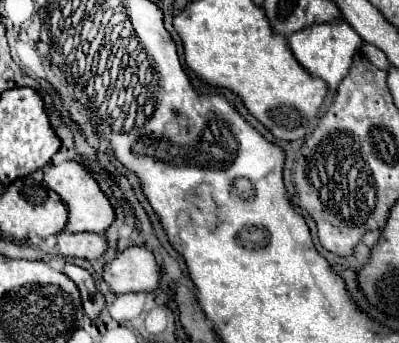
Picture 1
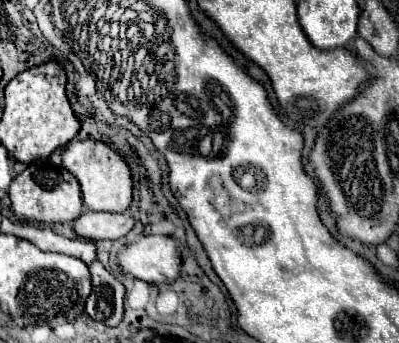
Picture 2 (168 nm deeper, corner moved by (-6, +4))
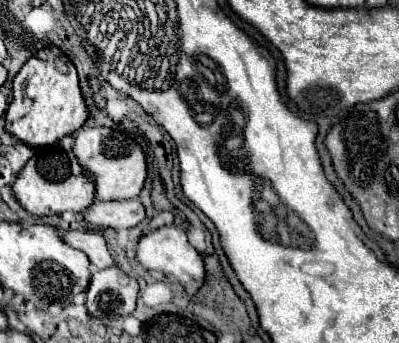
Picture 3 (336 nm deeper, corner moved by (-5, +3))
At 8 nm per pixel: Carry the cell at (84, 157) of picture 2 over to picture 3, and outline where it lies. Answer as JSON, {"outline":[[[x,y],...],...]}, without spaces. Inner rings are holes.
{"outline":[[[79,128],[75,132],[73,152],[77,160],[81,160],[83,170],[97,184],[97,200],[129,200],[137,198],[145,178],[147,178],[147,162],[141,146],[123,130],[117,128]]]}

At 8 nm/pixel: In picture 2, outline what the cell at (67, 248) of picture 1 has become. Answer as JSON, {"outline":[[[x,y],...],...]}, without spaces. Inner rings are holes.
{"outline":[[[82,213],[74,223],[74,233],[86,241],[116,241],[132,229],[134,221],[128,213]]]}

